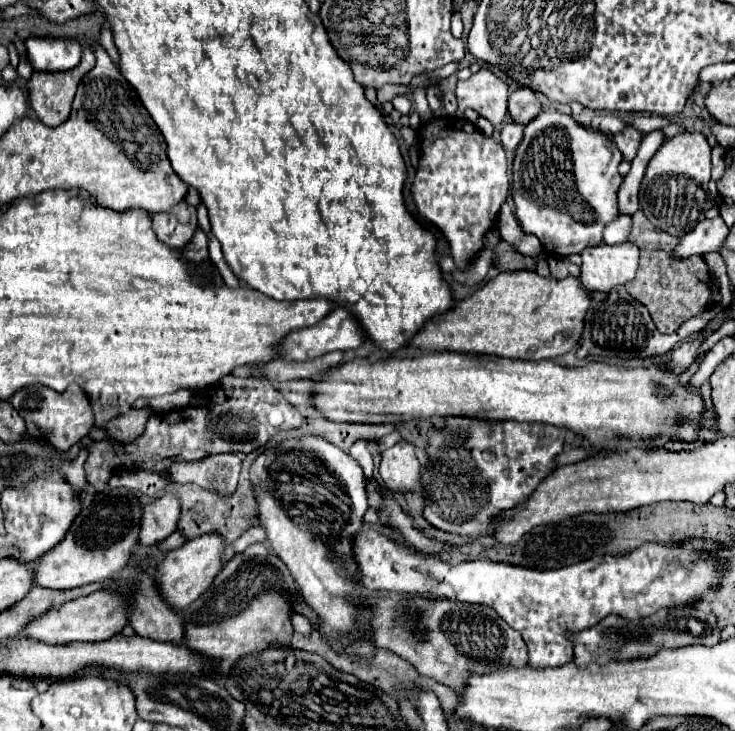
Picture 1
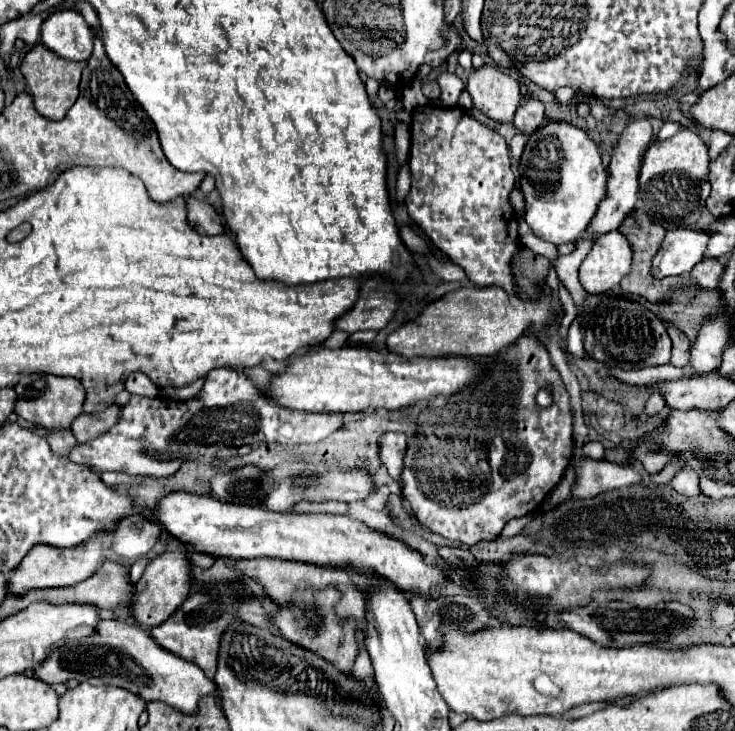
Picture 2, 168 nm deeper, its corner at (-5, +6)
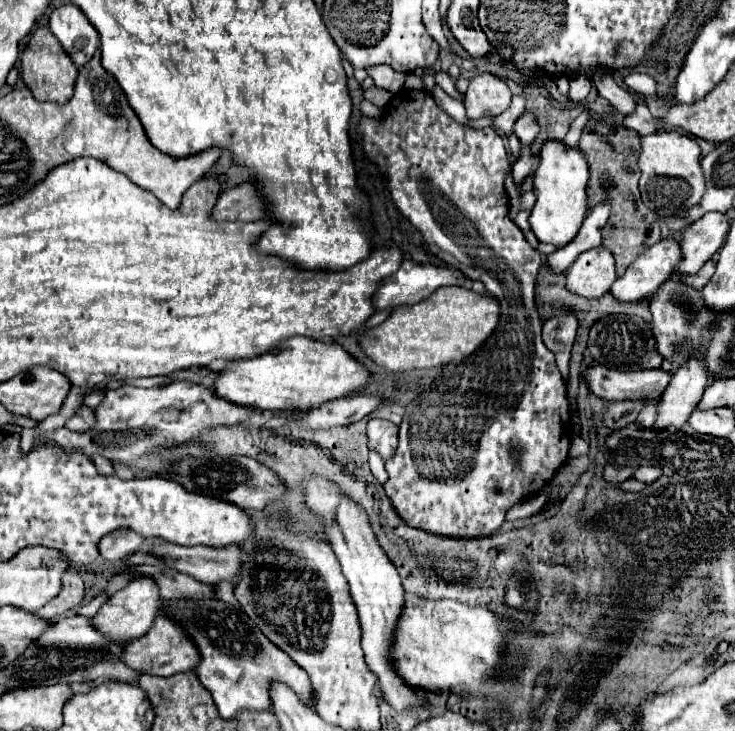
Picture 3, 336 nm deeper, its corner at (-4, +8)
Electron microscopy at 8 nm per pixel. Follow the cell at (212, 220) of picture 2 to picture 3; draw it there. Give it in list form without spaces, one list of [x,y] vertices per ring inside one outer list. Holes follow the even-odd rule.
[[[251,182],[225,190],[211,210],[211,218],[215,222],[253,222],[265,216],[263,204],[255,200],[255,188],[251,188]]]

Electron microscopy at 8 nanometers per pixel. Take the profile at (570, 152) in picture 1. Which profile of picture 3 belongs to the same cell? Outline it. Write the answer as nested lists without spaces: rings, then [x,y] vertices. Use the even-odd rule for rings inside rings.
[[[557,138],[543,142],[539,152],[539,166],[533,174],[533,192],[537,196],[535,208],[531,210],[529,224],[539,242],[565,246],[579,232],[587,214],[587,180],[589,164],[579,148],[571,148]]]

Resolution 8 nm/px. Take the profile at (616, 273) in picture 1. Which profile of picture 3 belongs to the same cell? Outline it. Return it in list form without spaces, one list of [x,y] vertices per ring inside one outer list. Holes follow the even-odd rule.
[[[603,246],[591,248],[579,254],[579,258],[571,264],[565,276],[567,288],[571,292],[585,298],[601,298],[605,292],[609,292],[611,284],[617,278],[615,258],[611,250]]]

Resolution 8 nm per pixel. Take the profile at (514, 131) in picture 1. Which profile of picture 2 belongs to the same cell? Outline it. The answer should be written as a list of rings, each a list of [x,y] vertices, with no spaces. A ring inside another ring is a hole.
[[[520,132],[512,138],[512,142],[510,142],[510,150],[512,150],[512,156],[514,156],[516,160],[520,160],[526,142],[528,142],[528,136],[526,136],[526,134],[520,134]]]

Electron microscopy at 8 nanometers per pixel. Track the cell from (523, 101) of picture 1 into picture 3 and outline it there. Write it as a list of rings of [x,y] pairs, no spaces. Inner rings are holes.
[[[523,112],[515,122],[515,136],[521,140],[521,144],[531,144],[533,138],[539,134],[539,122],[535,112]]]

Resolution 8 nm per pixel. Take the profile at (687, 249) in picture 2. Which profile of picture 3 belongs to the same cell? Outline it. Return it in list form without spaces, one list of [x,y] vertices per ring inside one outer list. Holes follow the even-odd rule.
[[[667,236],[655,246],[645,250],[623,276],[615,280],[611,292],[617,300],[631,302],[649,296],[655,288],[661,288],[683,262],[681,240]]]

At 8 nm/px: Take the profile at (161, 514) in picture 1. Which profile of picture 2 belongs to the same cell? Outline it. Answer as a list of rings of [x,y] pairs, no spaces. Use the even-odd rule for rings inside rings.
[[[142,516],[124,518],[114,534],[114,552],[124,560],[146,556],[160,538],[160,526]]]

